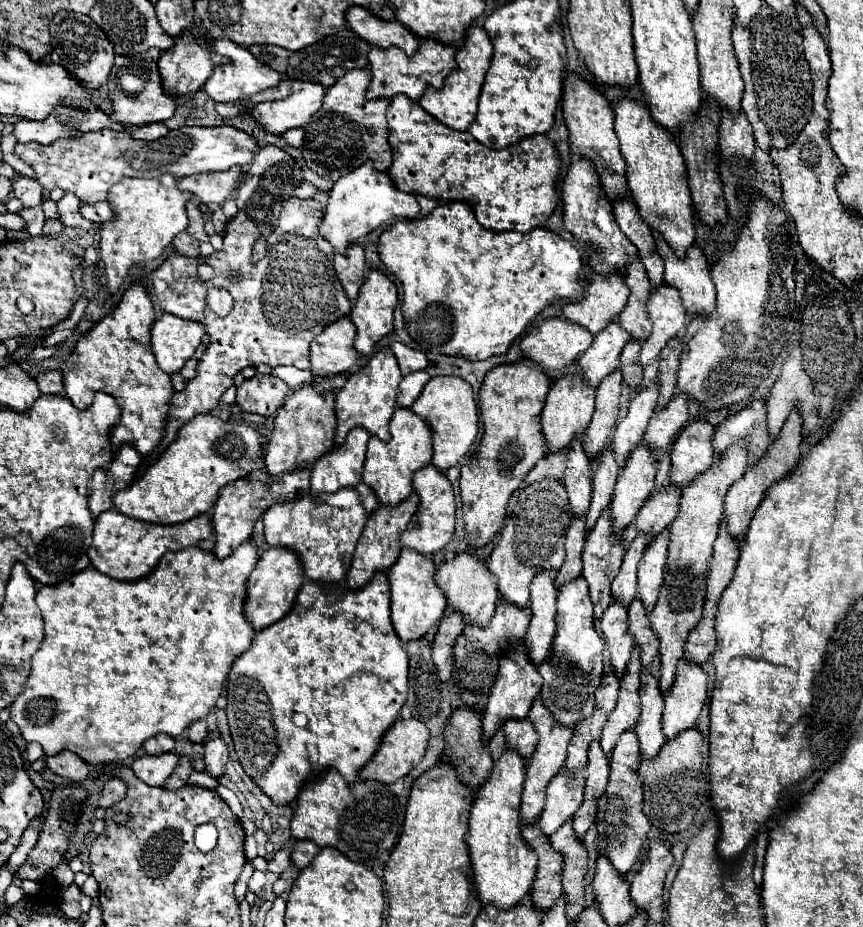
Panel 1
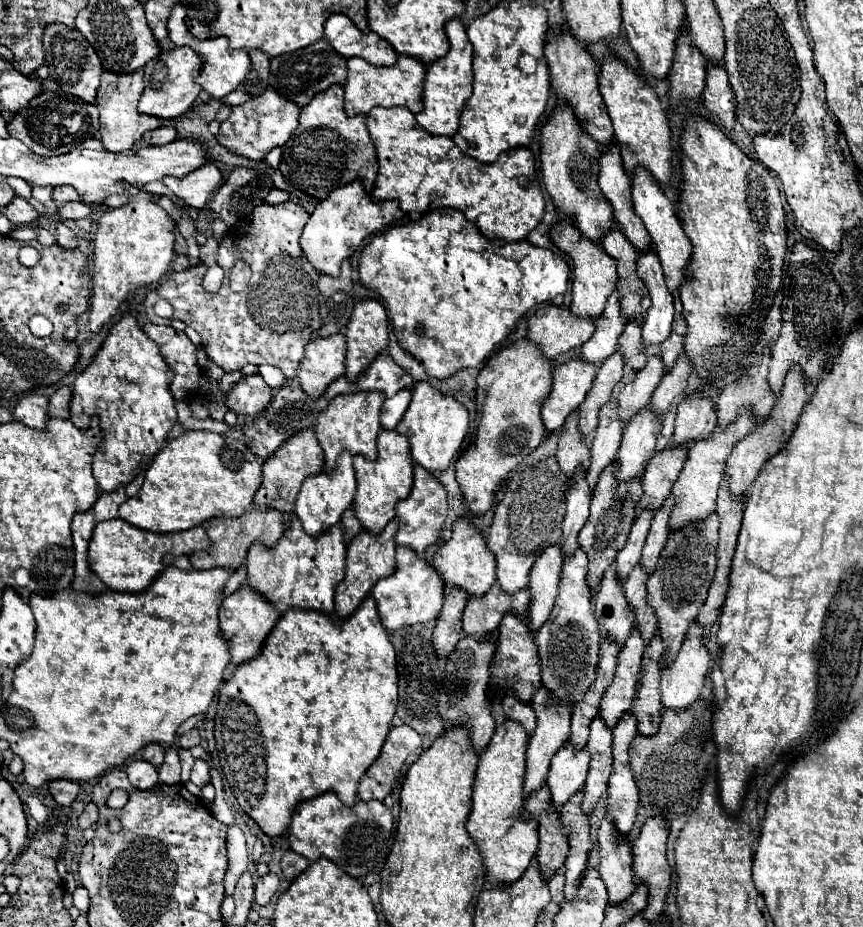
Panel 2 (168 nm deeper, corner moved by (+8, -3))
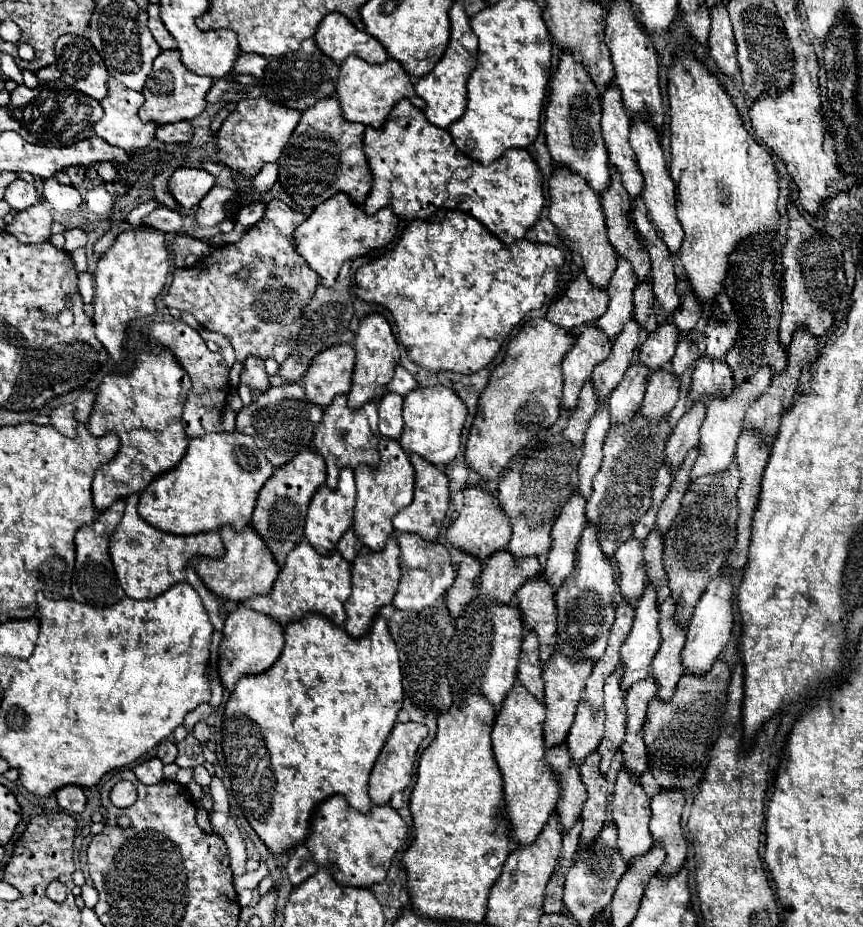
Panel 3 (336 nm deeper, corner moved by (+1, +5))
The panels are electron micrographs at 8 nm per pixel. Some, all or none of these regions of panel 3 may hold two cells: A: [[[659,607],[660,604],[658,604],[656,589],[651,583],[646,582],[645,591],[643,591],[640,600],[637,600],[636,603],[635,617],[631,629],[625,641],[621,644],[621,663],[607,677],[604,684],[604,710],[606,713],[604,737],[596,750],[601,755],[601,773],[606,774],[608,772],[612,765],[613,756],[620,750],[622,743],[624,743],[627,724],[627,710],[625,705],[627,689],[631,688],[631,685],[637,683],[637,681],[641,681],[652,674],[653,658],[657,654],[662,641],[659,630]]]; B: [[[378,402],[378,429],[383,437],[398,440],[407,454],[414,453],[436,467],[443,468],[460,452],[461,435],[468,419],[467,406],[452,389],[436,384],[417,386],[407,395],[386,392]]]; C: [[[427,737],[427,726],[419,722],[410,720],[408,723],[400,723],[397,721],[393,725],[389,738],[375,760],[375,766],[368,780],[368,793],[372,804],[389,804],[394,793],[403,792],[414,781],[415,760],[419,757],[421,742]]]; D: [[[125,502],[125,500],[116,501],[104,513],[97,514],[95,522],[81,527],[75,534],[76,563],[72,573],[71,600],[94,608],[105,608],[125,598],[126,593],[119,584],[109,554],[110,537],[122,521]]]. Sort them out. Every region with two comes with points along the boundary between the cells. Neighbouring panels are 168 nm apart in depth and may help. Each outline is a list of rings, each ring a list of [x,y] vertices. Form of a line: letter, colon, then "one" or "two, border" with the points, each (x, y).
A: two, border (621, 663), (623, 671), (619, 684), (625, 692)
B: two, border (403, 396), (401, 411), (403, 426), (398, 440)
C: one
D: one

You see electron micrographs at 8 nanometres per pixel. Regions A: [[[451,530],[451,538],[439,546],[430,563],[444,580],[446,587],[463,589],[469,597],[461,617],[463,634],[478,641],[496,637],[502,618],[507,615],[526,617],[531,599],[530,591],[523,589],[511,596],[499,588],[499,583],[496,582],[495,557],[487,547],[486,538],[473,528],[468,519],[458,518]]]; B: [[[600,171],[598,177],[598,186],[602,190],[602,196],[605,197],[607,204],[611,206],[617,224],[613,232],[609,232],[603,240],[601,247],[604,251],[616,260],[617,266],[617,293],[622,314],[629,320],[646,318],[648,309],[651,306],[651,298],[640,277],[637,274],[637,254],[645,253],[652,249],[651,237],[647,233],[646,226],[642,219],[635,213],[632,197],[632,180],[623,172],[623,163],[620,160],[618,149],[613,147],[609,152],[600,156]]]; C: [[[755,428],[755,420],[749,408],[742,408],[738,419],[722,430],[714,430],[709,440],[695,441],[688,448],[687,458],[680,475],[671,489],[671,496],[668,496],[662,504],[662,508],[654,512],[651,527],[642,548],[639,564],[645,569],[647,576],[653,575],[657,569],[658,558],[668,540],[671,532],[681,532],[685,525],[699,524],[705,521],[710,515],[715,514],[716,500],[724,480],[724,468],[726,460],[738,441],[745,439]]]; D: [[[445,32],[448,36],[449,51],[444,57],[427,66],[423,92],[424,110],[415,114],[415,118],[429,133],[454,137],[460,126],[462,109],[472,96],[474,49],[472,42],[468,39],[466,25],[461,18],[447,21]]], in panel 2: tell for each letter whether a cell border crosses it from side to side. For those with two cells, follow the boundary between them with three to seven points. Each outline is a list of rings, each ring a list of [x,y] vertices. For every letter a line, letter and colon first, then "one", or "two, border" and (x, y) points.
A: two, border (495, 582), (487, 589), (483, 596), (472, 596), (469, 598)
B: two, border (616, 226), (626, 239), (638, 252)
C: two, border (671, 496), (673, 504), (667, 520), (670, 532)
D: one

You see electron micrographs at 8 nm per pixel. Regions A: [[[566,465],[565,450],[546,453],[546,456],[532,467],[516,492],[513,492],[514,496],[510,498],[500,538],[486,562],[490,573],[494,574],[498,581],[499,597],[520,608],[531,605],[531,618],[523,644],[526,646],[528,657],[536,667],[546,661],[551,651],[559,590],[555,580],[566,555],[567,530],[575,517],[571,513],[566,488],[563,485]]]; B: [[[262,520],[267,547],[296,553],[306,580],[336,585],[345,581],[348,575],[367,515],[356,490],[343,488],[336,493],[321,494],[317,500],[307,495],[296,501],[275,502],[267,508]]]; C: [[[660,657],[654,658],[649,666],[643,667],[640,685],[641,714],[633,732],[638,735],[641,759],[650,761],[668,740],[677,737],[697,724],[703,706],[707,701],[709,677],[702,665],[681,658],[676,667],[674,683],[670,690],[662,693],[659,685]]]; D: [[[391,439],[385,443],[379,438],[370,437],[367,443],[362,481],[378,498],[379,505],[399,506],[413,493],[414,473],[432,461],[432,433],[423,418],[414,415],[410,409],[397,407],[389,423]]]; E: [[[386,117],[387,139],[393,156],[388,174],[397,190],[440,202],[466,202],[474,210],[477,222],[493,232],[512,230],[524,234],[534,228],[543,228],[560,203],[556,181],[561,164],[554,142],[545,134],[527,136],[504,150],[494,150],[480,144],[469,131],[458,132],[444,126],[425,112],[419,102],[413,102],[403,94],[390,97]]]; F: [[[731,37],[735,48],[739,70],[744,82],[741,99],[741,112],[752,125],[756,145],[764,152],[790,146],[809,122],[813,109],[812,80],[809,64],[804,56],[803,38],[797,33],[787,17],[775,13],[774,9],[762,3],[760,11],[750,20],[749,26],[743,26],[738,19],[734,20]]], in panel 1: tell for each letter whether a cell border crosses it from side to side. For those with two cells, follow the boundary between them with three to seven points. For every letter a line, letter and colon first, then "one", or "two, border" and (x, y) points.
A: two, border (556, 571), (550, 568), (544, 569), (529, 583), (530, 603)
B: one
C: two, border (664, 694), (662, 696), (664, 705), (660, 718), (661, 729), (667, 740)
D: one
E: one
F: one

